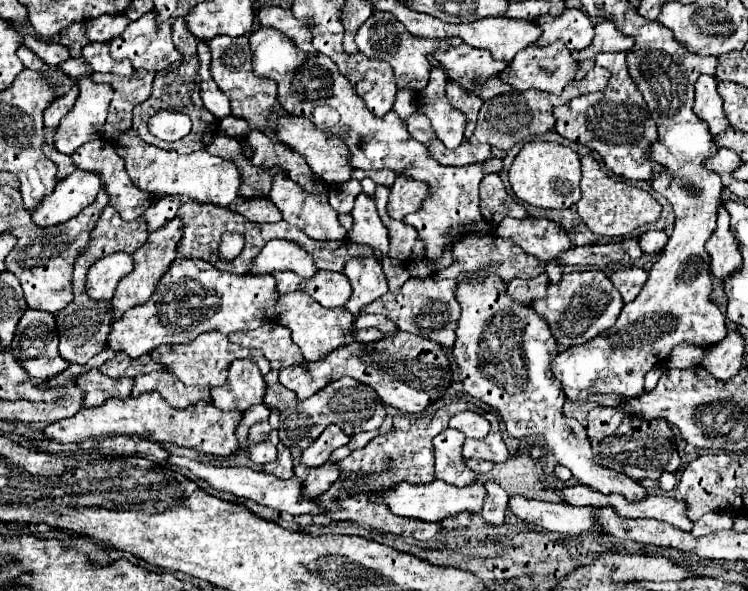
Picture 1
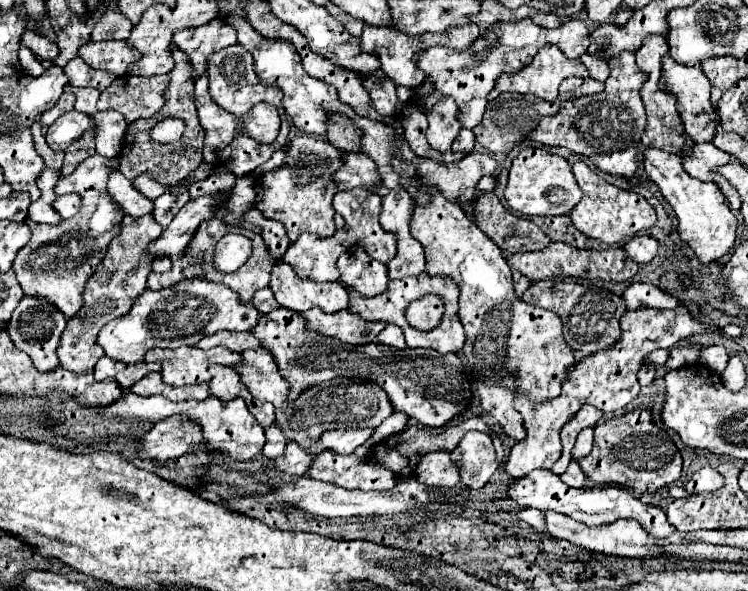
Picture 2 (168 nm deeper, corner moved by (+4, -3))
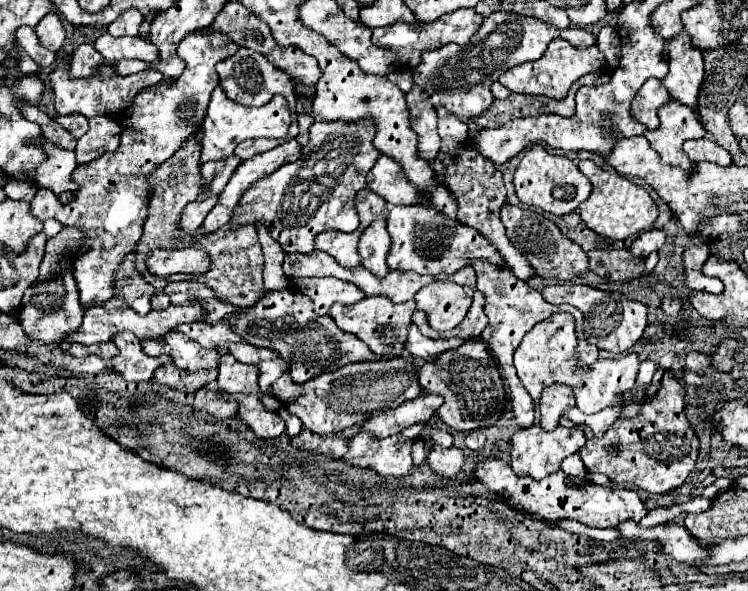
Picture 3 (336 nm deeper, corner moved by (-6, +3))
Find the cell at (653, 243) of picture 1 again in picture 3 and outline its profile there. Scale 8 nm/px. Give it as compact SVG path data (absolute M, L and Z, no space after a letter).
M651 229L651 231L645 231L643 235L639 235L633 243L631 243L631 253L633 257L639 257L639 259L645 259L649 253L653 251L659 251L665 243L665 233L659 231L659 229Z

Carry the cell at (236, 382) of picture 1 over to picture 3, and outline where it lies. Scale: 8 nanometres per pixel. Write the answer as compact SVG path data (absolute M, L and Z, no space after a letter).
M223 355L219 359L219 389L227 391L231 395L235 395L235 393L255 395L255 393L259 393L257 367L243 365L243 363L235 361L235 357Z

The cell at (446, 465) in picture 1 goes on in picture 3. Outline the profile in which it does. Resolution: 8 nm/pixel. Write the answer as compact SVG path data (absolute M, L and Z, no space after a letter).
M431 447L429 455L427 455L427 463L429 467L439 473L441 477L455 477L461 469L461 465L465 463L465 457L463 457L463 451L457 449L457 447Z

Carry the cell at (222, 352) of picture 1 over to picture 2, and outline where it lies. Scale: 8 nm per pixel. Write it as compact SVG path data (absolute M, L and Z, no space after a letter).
M179 347L179 349L152 349L145 355L145 362L159 362L161 363L161 375L163 381L167 385L195 385L195 383L203 383L209 381L209 365L219 363L219 365L229 365L235 367L239 365L243 359L241 353L229 351L227 347L211 347L211 349L201 349L201 347Z

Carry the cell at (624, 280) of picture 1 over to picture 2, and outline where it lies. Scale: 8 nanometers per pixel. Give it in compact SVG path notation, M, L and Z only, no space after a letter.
M629 283L627 289L623 291L623 299L627 303L627 309L637 309L637 307L655 307L655 309L665 309L665 307L677 307L679 301L675 297L665 295L659 287L649 285L649 283Z

